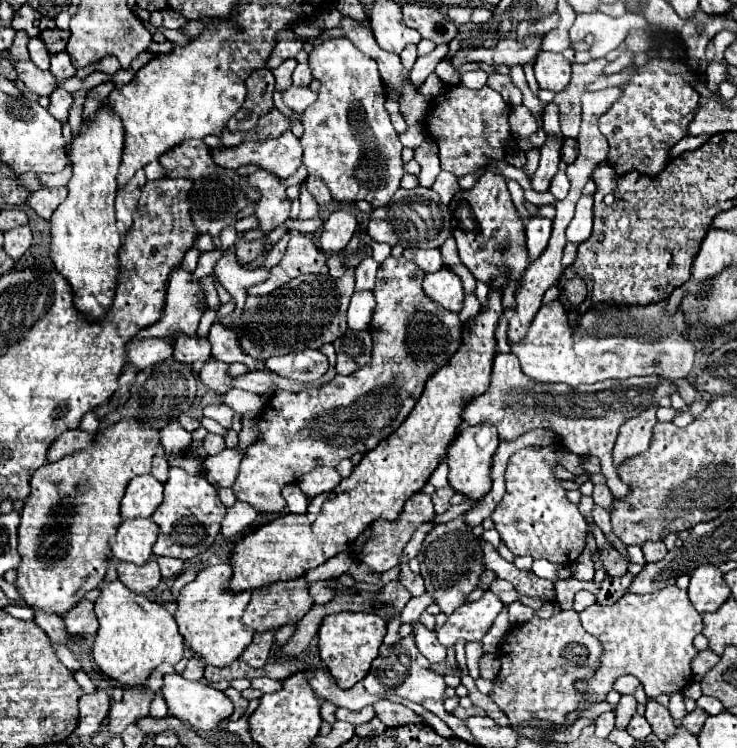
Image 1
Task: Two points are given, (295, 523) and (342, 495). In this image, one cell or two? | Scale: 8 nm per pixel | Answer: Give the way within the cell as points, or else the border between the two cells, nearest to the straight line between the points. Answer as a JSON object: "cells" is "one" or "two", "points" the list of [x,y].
{"cells":"one","points":[[297,528],[310,537]]}

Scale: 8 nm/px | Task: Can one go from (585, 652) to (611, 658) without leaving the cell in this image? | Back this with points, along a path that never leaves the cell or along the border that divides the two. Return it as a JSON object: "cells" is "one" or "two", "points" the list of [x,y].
{"cells":"two","points":[[580,692],[577,690],[576,683],[591,678],[597,672],[603,647],[595,636],[589,634],[583,628],[579,614]]}

